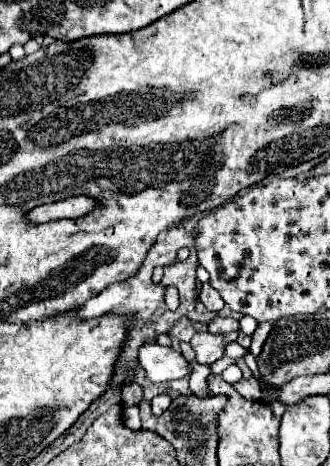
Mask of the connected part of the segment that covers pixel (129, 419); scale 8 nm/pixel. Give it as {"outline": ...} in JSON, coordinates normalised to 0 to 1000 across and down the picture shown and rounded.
{"outline":[[[397,871],[373,880],[373,910],[391,914],[397,923],[421,923],[427,918],[427,901],[421,901],[421,876]]]}

